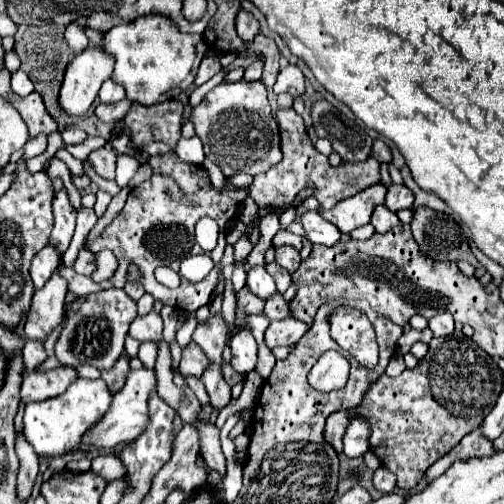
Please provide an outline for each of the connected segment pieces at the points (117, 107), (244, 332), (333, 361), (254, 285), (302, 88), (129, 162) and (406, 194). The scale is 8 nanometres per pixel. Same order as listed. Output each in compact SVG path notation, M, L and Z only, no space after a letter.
M122 99L122 101L112 103L112 105L102 105L102 103L100 103L100 105L96 107L96 117L98 117L100 121L104 121L104 123L122 121L122 119L128 115L130 105L132 105L132 103L128 103L128 99Z
M240 329L232 337L230 347L232 347L232 367L238 373L250 373L256 367L258 359L258 345L252 333L248 329Z
M326 351L312 367L308 381L318 391L334 391L344 387L348 381L348 371L350 365L338 351Z
M256 267L256 269L250 269L248 273L248 287L254 295L258 295L260 299L268 299L270 295L276 293L276 283L274 279L270 277L270 273L264 269L264 267Z
M288 65L278 73L276 85L274 85L274 93L290 93L292 97L302 97L306 93L306 85L304 85L304 73L300 71L298 65Z
M120 153L116 161L116 183L123 188L130 182L130 177L136 173L136 169L140 167L138 159L134 155L126 155Z
M392 185L390 191L386 193L384 205L390 211L400 211L400 209L410 209L414 203L414 195L406 185Z

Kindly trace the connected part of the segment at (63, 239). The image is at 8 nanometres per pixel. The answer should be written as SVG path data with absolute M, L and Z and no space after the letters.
M62 189L56 193L54 203L54 229L50 235L50 243L58 247L58 251L66 251L74 233L74 225L76 225L76 209L72 207L70 199L68 199L68 191Z

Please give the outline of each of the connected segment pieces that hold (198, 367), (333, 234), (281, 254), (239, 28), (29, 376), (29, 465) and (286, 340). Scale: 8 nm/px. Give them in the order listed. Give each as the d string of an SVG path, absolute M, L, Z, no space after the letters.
M190 343L182 351L182 361L180 361L180 373L182 375L196 375L200 377L204 369L208 367L208 359L202 353L202 349L196 343Z
M306 211L302 213L302 227L306 229L306 235L312 243L320 245L334 245L340 239L340 229L334 223L328 223L324 217L320 217L318 211Z
M284 245L284 247L278 247L278 249L276 249L276 261L278 261L284 269L288 269L288 271L292 273L292 271L296 271L296 267L300 265L302 257L300 257L300 251L298 251L296 247Z
M240 9L238 17L236 17L236 31L242 35L244 41L252 41L254 35L258 33L258 21L254 19L252 13Z
M56 367L50 371L32 371L24 373L20 397L22 401L44 401L56 395L62 395L70 383L78 379L76 369L72 367Z
M24 433L16 435L16 455L20 459L20 471L18 471L18 495L20 499L28 499L34 487L34 479L38 473L38 455L26 441Z
M286 317L286 319L270 323L270 327L266 329L264 341L270 349L278 347L278 345L288 347L288 345L300 341L308 333L308 329L310 329L308 323L304 323L300 319L294 319L294 317Z

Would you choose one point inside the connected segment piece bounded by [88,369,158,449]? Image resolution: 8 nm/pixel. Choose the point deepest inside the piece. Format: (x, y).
(129, 417)

